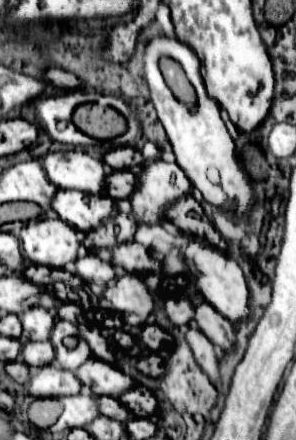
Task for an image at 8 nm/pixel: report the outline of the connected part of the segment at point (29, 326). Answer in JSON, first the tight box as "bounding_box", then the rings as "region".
{"bounding_box":[19,307,55,341],"region":[[[31,307],[29,311],[19,315],[23,323],[23,339],[25,341],[47,341],[51,329],[55,325],[53,315],[43,307]]]}

